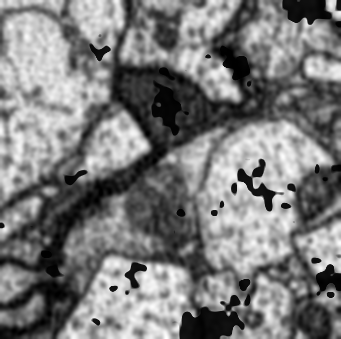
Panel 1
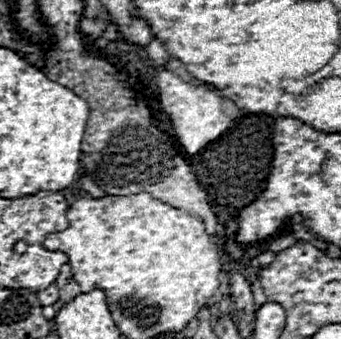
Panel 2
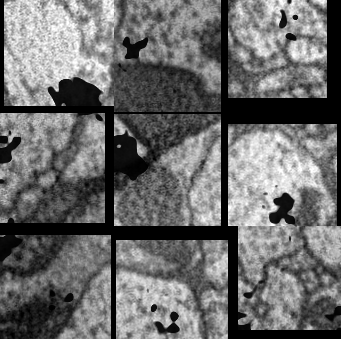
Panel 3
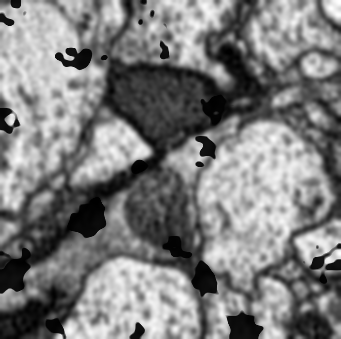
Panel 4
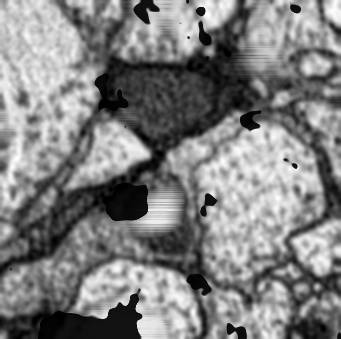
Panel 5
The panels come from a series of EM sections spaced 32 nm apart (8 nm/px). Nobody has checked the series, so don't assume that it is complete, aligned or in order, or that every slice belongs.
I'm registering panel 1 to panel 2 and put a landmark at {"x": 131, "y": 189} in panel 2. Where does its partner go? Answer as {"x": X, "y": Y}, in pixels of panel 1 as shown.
{"x": 191, "y": 209}

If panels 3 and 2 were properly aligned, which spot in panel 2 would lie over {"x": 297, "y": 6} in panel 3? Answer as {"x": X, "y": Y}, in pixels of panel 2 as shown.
{"x": 314, "y": 314}

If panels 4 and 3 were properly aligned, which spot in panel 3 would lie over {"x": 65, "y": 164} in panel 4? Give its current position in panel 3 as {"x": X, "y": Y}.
{"x": 56, "y": 160}

